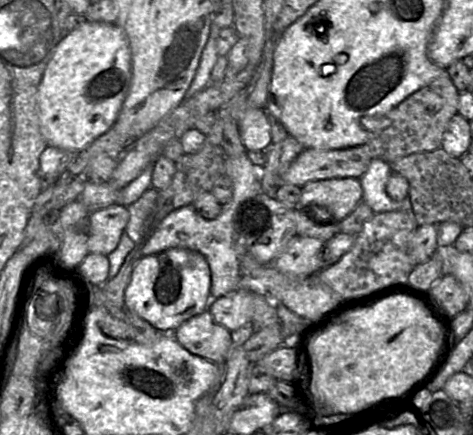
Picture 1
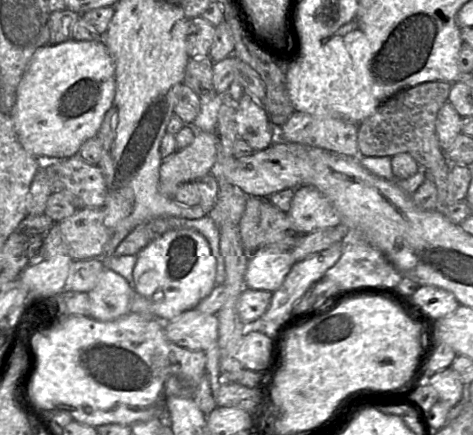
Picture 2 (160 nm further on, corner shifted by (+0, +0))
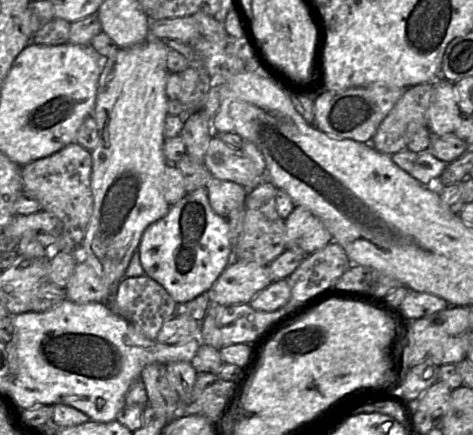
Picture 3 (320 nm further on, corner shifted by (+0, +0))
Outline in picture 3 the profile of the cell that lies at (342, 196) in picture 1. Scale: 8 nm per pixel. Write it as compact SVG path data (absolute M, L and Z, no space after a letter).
M295 205L285 219L286 249L311 255L332 242L332 235L310 210Z

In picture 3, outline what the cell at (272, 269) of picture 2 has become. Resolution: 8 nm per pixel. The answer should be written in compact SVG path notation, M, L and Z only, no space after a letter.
M232 260L207 293L211 302L222 306L249 304L272 282L269 265Z

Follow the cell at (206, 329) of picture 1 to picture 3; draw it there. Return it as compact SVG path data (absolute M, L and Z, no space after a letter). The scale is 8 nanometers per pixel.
M173 315L160 329L156 341L161 344L178 344L200 339L201 322L188 316Z

